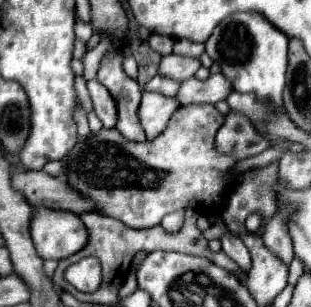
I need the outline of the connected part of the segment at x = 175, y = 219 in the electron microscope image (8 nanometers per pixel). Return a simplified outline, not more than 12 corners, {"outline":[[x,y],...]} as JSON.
{"outline":[[182,211],[166,215],[162,225],[168,233],[182,227]]}

